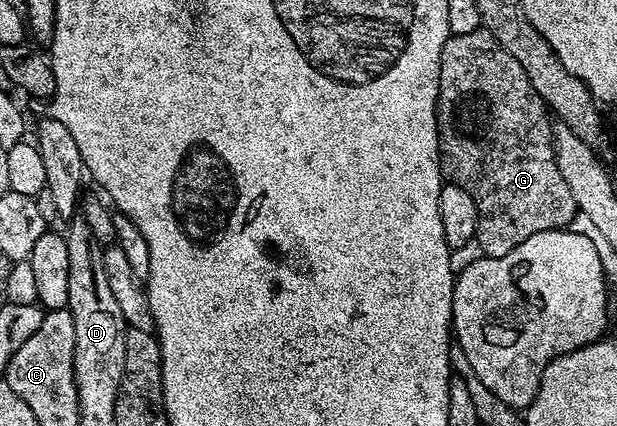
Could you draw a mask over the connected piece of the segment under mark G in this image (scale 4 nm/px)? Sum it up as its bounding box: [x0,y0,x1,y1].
[436,29,578,258]

